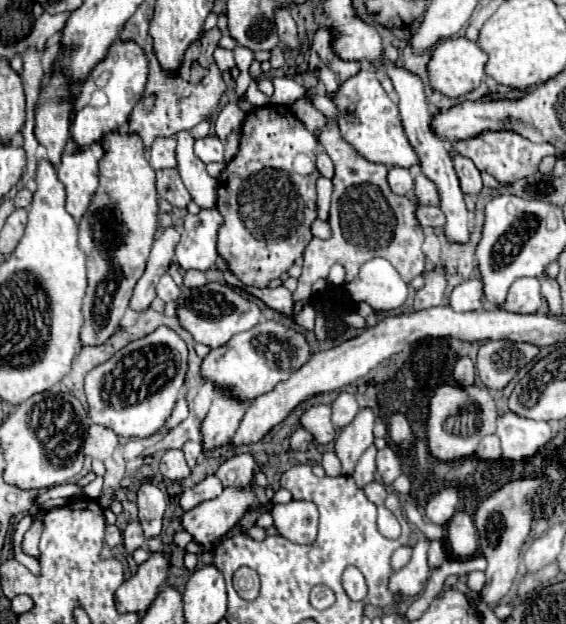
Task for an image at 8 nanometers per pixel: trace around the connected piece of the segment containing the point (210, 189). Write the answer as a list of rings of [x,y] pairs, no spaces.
[[[184,130],[176,134],[176,142],[176,170],[184,186],[200,208],[212,208],[216,200],[216,180],[208,176],[204,162],[194,154],[194,138]]]

